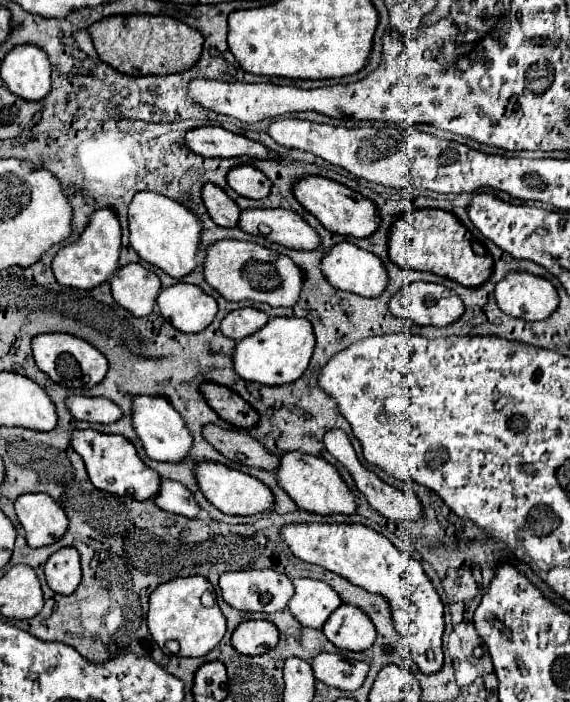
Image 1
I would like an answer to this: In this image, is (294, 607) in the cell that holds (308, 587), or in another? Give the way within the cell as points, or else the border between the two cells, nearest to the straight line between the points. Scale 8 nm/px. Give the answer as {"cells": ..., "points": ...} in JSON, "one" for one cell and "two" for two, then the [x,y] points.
{"cells":"one","points":[[301,597]]}

